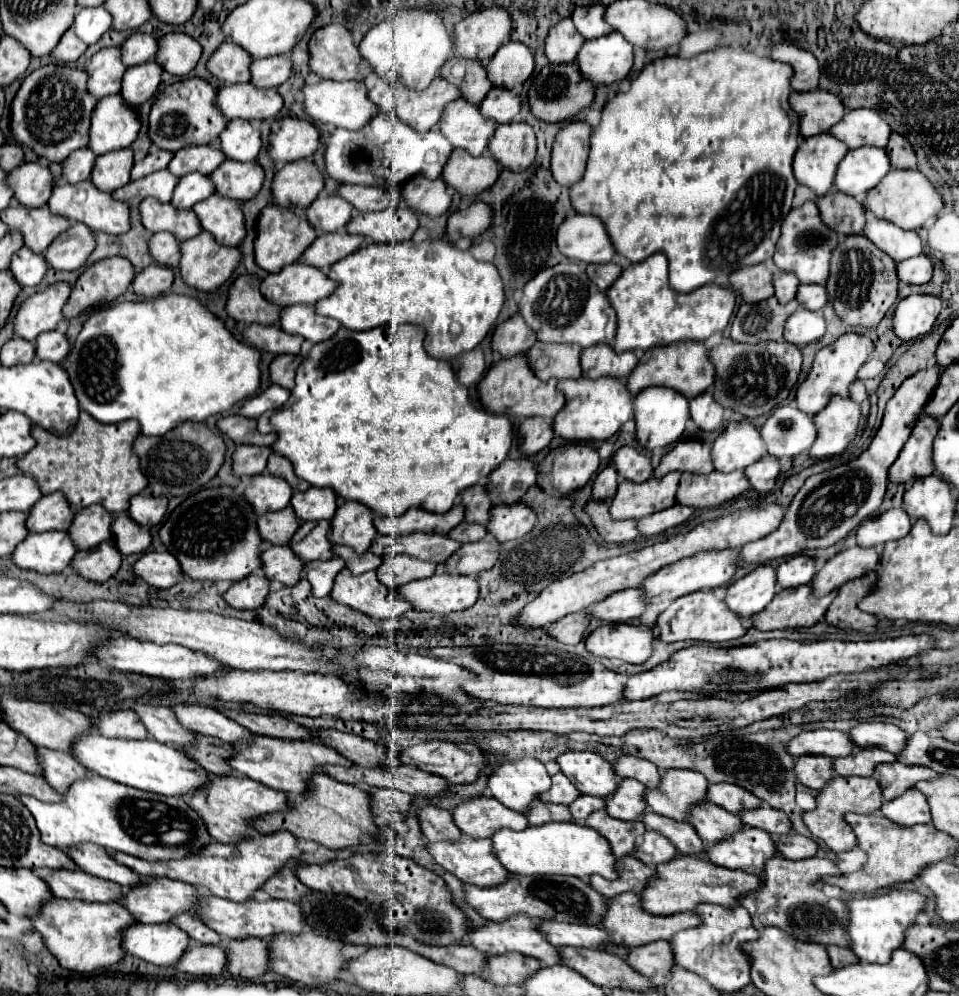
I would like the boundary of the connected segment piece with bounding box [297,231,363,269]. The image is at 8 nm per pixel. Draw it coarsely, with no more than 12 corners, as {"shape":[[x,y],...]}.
{"shape":[[319,235],[297,261],[327,269],[357,251],[361,235]]}

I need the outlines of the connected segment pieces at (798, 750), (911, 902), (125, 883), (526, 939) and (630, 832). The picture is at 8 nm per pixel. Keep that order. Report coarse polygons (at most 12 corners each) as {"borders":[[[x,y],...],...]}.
{"borders":[[[829,729],[805,731],[787,751],[795,757],[851,755],[851,737]],[[889,889],[849,899],[851,951],[889,963],[927,897]],[[93,843],[69,849],[81,871],[137,887],[143,877]],[[527,915],[471,931],[479,951],[517,951],[559,965],[559,951]],[[595,811],[585,825],[603,833],[613,855],[631,855],[643,839],[641,821],[621,821]]]}

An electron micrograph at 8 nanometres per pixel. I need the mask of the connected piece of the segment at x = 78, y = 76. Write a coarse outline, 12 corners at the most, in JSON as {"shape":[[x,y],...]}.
{"shape":[[51,63],[21,83],[11,133],[51,163],[87,147],[87,73]]}

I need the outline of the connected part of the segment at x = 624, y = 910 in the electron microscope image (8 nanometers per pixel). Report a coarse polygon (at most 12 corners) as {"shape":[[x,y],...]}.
{"shape":[[637,893],[609,899],[611,941],[639,947],[697,927],[693,911],[651,915]]}

